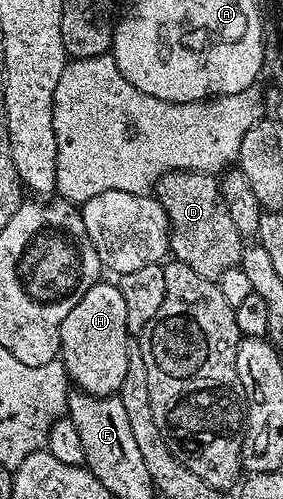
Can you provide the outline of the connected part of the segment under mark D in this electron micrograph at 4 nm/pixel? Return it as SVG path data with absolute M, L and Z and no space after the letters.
M171 171L157 181L155 198L168 214L168 246L175 262L190 265L194 273L218 281L231 267L239 267L246 243L220 195L215 174L206 171Z

